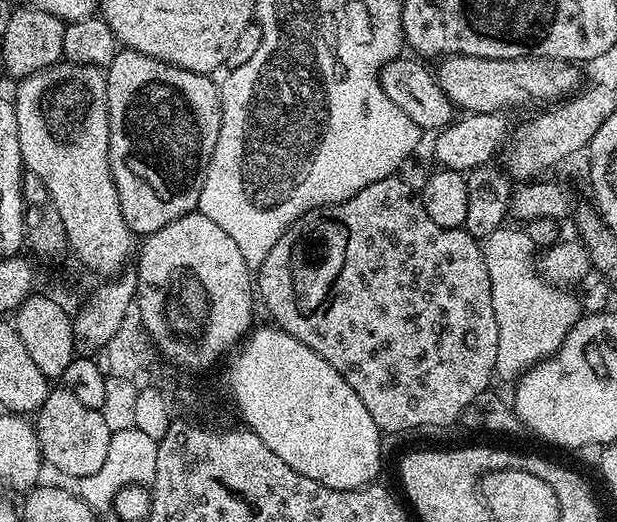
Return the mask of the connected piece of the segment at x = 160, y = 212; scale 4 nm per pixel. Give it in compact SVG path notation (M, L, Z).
M120 49L115 59L105 68L107 76L107 111L109 112L109 168L113 172L113 184L117 188L117 200L121 204L121 216L125 216L125 224L132 235L146 236L157 232L157 228L165 228L165 224L173 224L181 216L192 213L199 206L199 197L203 187L203 177L207 171L209 160L213 156L213 148L217 148L217 136L221 132L221 93L216 79L210 74L198 74L177 68L168 62L145 56L136 50Z

